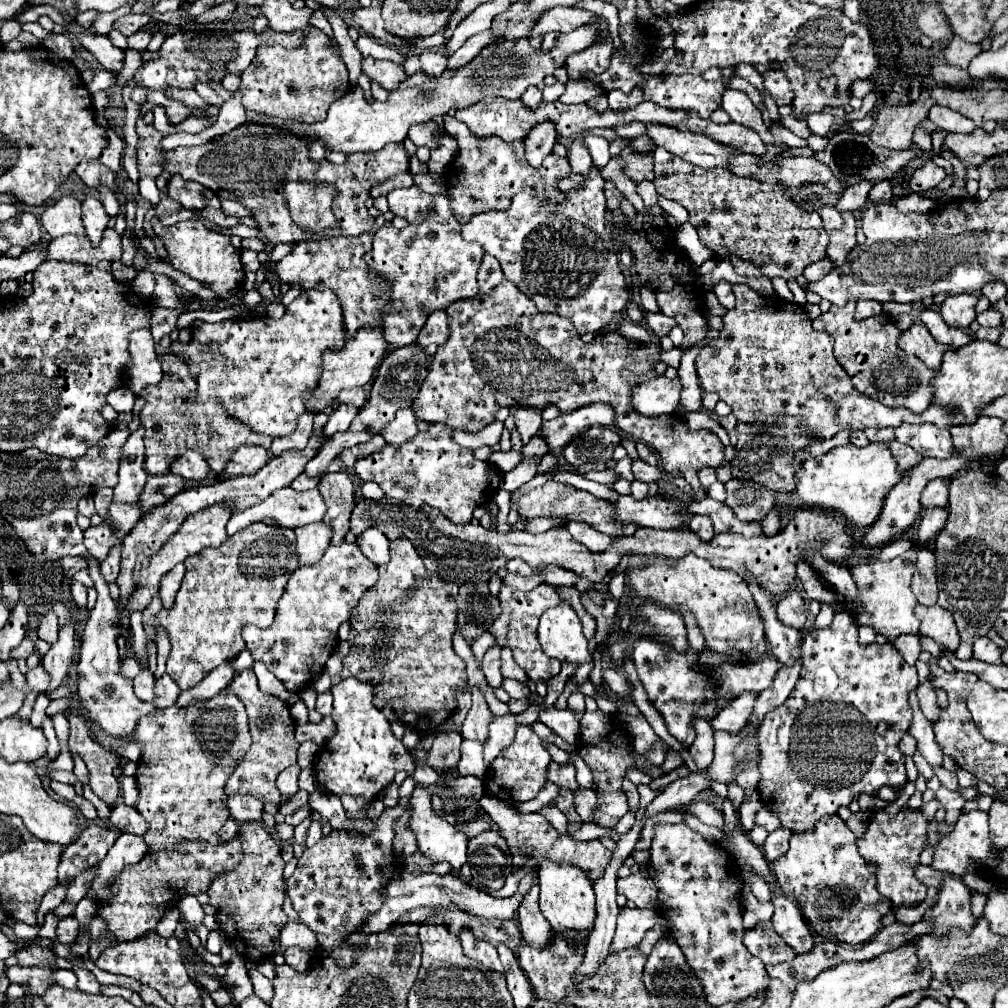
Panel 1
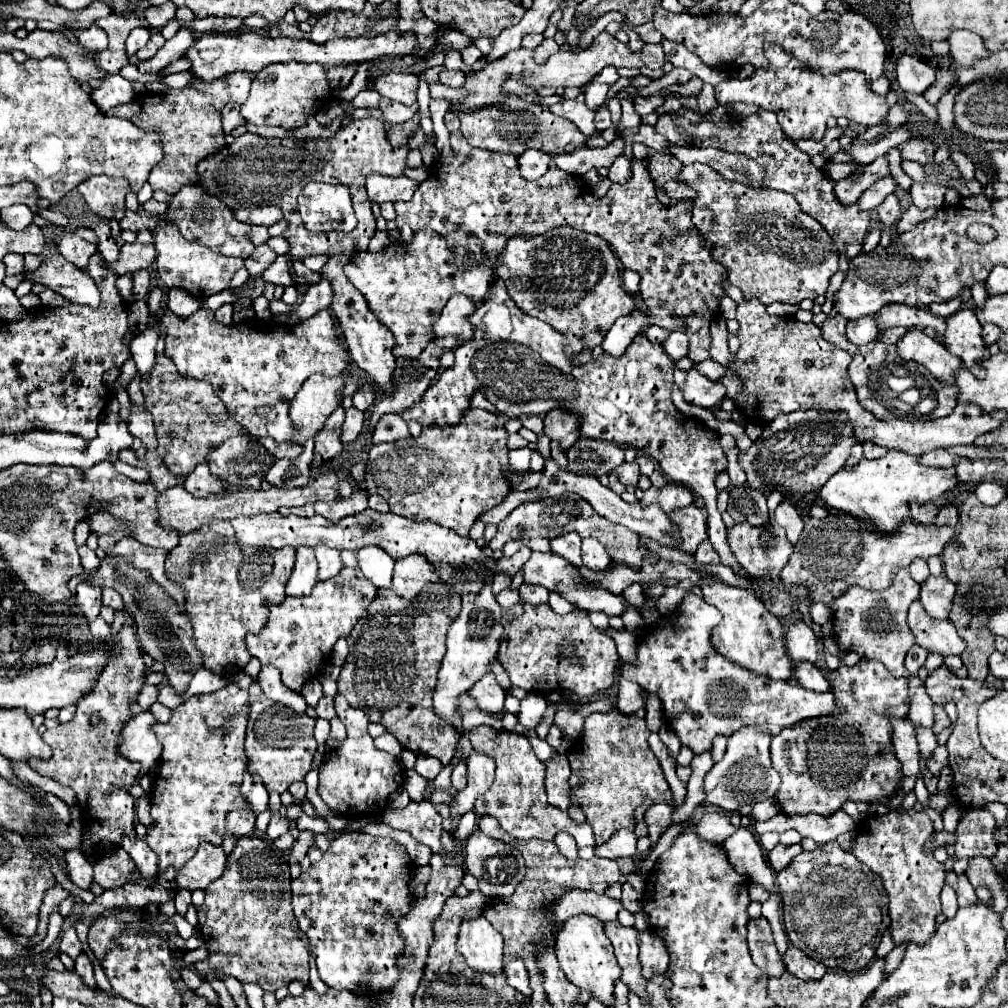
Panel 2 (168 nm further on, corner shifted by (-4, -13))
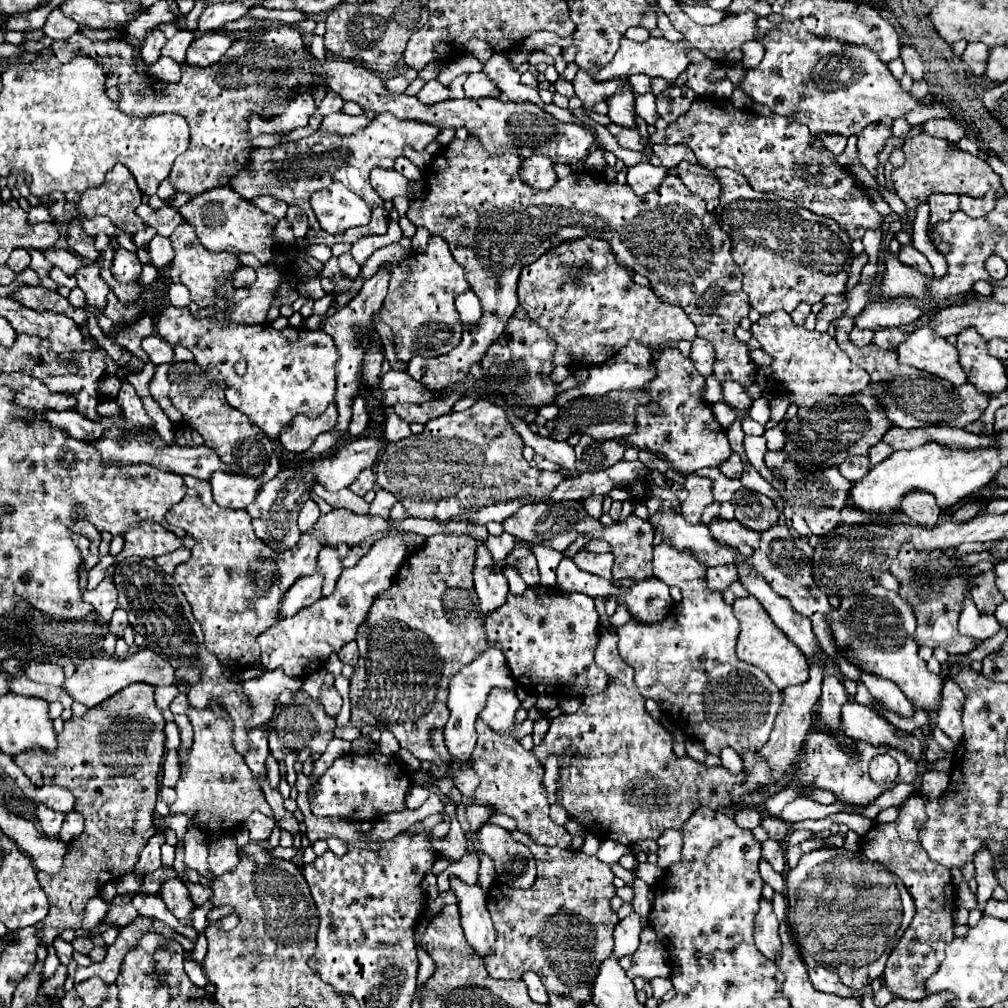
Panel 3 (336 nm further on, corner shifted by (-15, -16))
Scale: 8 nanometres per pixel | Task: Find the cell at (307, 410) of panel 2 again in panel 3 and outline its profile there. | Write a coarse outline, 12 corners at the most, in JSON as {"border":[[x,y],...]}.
{"border":[[331,402],[319,418],[295,416],[279,436],[285,450],[301,454],[319,434],[333,430]]}

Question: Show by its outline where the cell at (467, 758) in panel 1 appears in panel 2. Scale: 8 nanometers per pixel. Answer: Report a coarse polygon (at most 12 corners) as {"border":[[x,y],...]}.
{"border":[[458,763],[452,771],[452,787],[466,787],[466,763]]}

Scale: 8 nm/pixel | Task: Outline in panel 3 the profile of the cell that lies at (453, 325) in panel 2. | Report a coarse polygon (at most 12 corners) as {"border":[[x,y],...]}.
{"border":[[475,292],[455,298],[455,308],[465,326],[481,320],[481,304]]}

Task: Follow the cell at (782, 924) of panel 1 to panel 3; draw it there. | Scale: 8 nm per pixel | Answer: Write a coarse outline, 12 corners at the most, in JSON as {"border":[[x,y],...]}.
{"border":[[809,966],[809,980],[821,992],[855,994],[827,966]]}

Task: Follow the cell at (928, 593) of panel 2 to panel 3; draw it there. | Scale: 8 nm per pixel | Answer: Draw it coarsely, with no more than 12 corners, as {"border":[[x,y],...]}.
{"border":[[967,594],[959,614],[959,632],[987,640],[999,632],[995,616],[979,614]]}

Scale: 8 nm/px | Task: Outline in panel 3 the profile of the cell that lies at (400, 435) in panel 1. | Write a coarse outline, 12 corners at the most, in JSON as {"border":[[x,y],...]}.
{"border":[[391,412],[385,420],[385,440],[411,436],[409,424]]}

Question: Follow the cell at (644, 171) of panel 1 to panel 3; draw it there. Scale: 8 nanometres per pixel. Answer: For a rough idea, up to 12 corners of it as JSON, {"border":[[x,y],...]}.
{"border":[[689,162],[677,166],[681,182],[707,202],[719,204],[719,184],[709,168]]}

